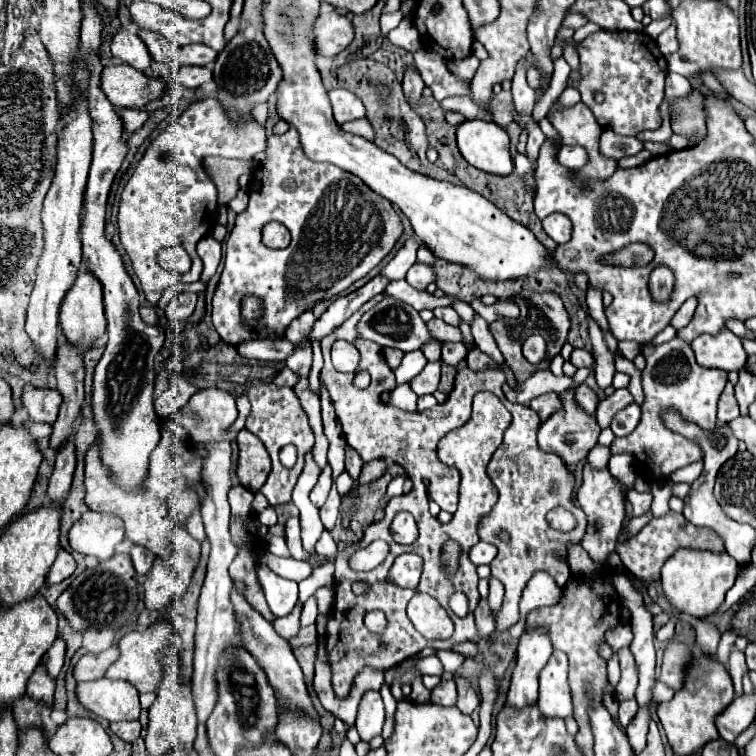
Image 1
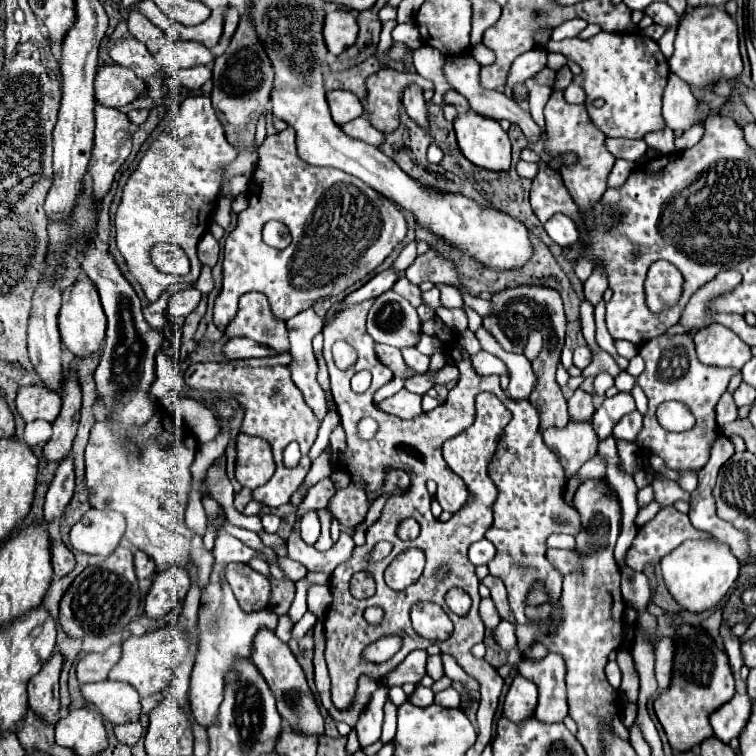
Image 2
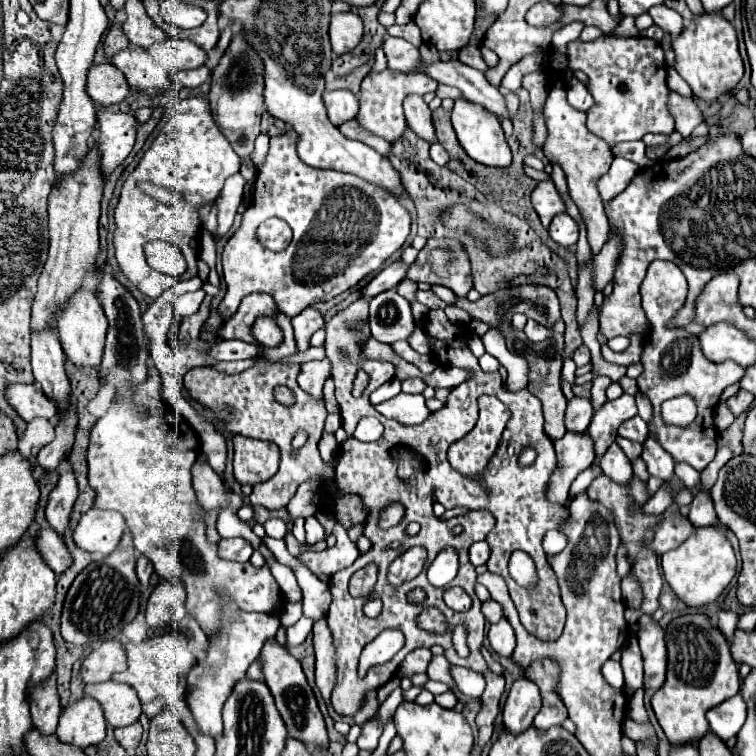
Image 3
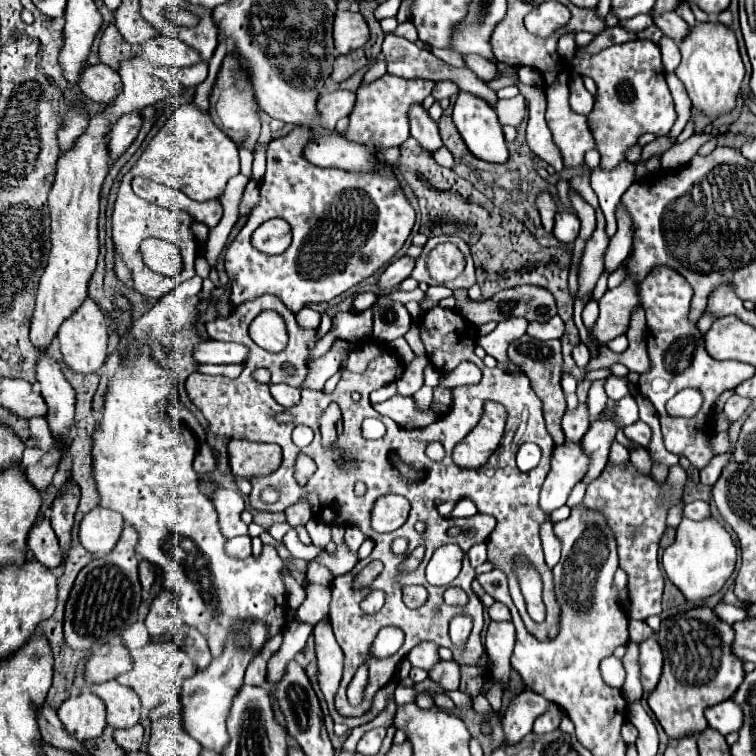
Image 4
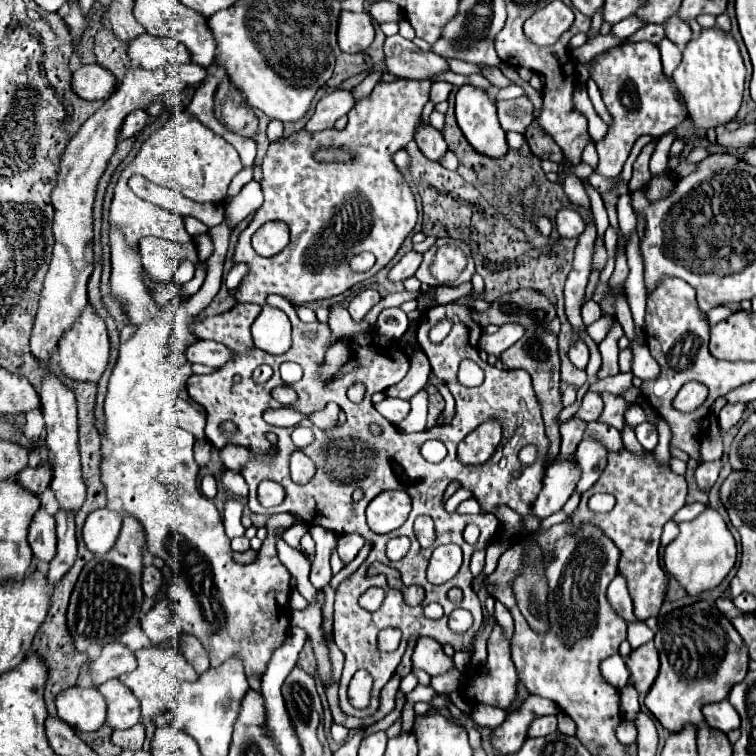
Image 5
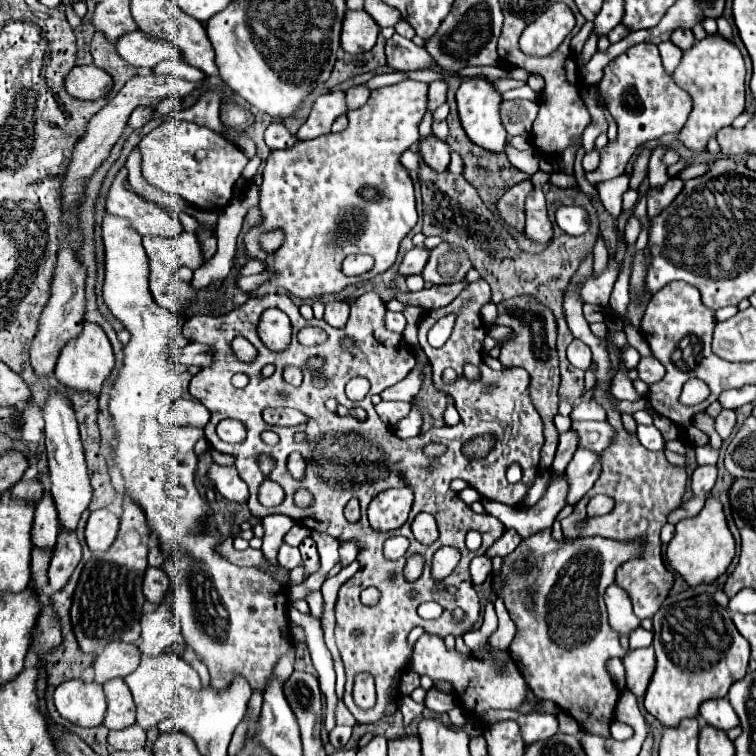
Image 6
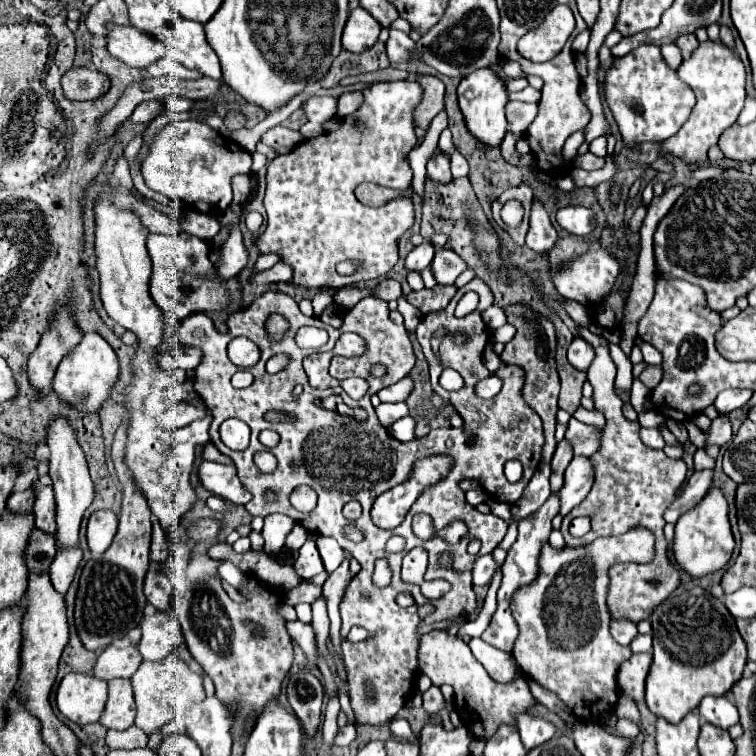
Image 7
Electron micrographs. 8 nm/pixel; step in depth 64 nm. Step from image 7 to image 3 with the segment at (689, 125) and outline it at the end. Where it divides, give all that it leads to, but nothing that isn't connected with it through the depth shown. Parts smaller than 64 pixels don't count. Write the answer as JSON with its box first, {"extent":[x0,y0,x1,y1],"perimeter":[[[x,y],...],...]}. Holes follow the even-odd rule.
{"extent":[674,14,744,104],"perimeter":[[[720,14],[696,16],[676,38],[674,50],[676,50],[674,70],[688,82],[696,100],[702,100],[706,104],[720,102],[720,98],[726,98],[742,80],[744,64],[738,52],[736,30]]]}

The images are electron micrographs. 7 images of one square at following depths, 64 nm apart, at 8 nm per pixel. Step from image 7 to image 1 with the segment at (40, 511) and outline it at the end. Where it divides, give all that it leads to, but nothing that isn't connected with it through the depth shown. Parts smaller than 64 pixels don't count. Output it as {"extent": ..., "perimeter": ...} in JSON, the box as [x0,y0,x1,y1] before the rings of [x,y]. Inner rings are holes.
{"extent":[48,548,76,584],"perimeter":[[[60,548],[60,550],[58,550],[58,556],[56,556],[56,560],[54,560],[54,564],[52,564],[50,572],[48,572],[48,584],[58,584],[58,582],[62,582],[62,580],[68,578],[74,570],[76,570],[76,562],[74,562],[72,554],[66,552],[64,548]]]}

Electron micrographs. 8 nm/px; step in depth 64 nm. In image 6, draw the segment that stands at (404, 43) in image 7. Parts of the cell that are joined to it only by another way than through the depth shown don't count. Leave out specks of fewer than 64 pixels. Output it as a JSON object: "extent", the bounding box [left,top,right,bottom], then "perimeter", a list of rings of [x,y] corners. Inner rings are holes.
{"extent":[386,34,432,72],"perimeter":[[[394,34],[388,42],[386,42],[386,58],[388,58],[388,66],[400,72],[410,72],[410,70],[420,70],[426,68],[432,62],[430,54],[416,46],[412,40]]]}

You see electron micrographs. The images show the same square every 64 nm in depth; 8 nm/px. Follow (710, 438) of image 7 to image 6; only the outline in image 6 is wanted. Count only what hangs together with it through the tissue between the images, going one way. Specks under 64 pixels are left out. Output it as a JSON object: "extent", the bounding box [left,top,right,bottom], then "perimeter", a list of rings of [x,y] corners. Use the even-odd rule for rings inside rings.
{"extent":[716,410,736,440],"perimeter":[[[722,410],[722,412],[718,414],[718,418],[716,418],[716,432],[720,434],[722,440],[726,440],[726,438],[730,436],[734,424],[736,424],[736,414],[734,414],[734,410]]]}

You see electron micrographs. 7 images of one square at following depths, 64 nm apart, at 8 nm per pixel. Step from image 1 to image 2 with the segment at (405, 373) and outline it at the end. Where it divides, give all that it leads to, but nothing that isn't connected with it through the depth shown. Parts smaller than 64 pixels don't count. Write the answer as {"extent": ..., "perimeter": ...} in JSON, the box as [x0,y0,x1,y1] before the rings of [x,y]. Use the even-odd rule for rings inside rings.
{"extent":[374,347,430,402],"perimeter":[[[415,347],[402,348],[402,356],[404,356],[406,364],[408,364],[410,368],[418,370],[420,374],[422,374],[422,372],[426,372],[426,370],[428,370],[428,366],[430,366],[430,356],[420,354]],[[394,378],[392,382],[384,384],[384,386],[374,394],[374,402],[380,402],[380,400],[384,400],[384,398],[394,396],[398,390],[402,390],[402,384],[404,384],[404,380],[402,380],[402,378]]]}

